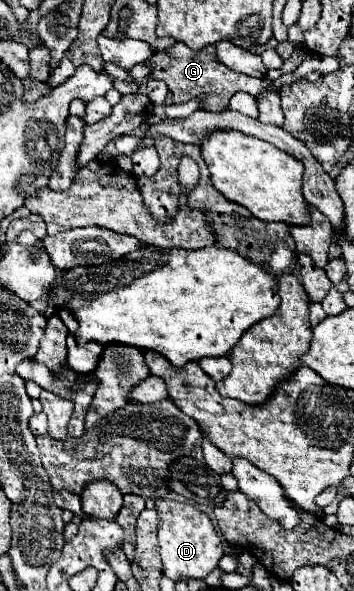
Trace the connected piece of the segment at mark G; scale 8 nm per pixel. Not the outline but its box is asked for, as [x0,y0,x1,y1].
[146,42,266,112]

